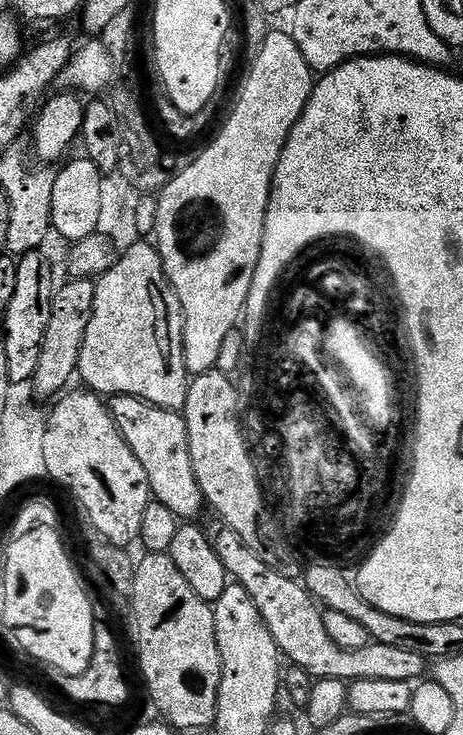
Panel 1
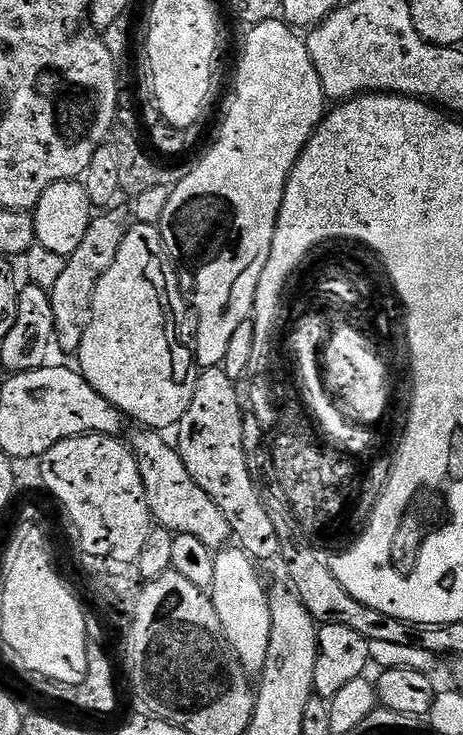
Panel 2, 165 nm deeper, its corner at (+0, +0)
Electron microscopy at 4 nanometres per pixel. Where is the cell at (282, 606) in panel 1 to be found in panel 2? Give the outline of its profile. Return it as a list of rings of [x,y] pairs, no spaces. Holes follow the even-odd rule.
[[[138,431],[130,439],[130,447],[139,464],[148,509],[153,519],[174,534],[192,534],[213,550],[225,547],[233,537],[232,527],[214,500],[190,477],[179,451],[173,445],[171,447],[159,431]]]

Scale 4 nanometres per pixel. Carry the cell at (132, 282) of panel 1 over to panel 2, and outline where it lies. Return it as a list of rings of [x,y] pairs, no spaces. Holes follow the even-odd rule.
[[[133,223],[122,238],[117,257],[94,290],[93,318],[82,338],[78,371],[102,398],[109,400],[125,417],[132,419],[133,416],[140,423],[138,425],[148,430],[165,430],[171,424],[172,427],[179,425],[196,389],[196,376],[192,372],[194,352],[180,341],[180,332],[176,329],[176,303],[181,300],[178,277],[159,227]]]

